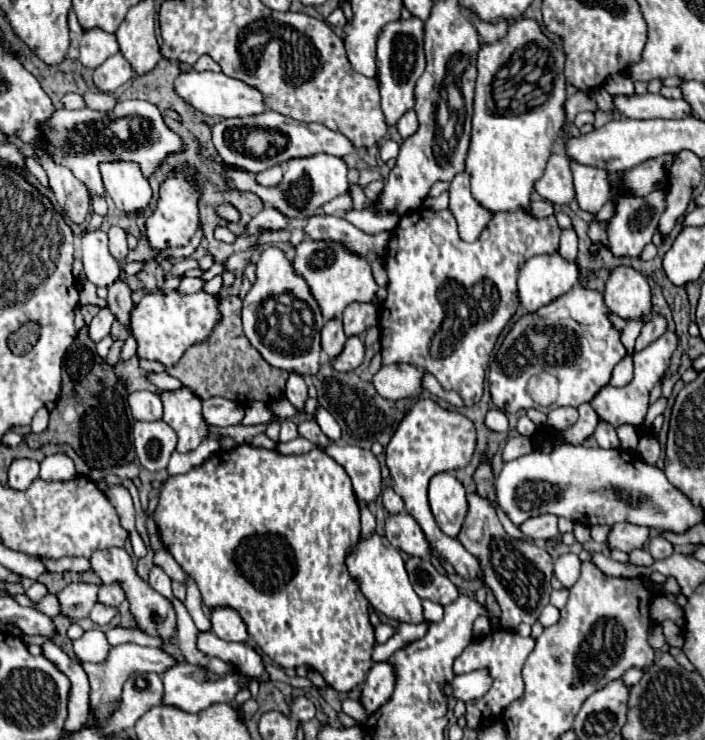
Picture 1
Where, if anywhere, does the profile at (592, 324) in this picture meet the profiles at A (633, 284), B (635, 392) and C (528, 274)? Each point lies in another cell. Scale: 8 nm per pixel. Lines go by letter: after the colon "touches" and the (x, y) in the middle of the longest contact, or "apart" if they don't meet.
A: touches (605, 304)
B: touches (596, 393)
C: touches (553, 300)

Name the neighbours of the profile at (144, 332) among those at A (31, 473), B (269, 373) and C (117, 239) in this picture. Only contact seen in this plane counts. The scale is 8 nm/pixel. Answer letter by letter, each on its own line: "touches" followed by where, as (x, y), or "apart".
A: apart
B: touches (192, 345)
C: apart

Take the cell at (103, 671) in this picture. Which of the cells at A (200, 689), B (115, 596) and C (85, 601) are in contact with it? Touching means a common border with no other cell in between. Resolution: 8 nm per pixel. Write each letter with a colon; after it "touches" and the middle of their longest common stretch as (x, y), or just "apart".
A: touches (169, 668)
B: apart
C: apart

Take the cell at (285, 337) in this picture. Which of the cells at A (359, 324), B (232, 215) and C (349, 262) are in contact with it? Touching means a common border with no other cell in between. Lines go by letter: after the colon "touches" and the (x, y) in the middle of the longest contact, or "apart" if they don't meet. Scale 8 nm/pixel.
A: apart
B: apart
C: touches (308, 290)

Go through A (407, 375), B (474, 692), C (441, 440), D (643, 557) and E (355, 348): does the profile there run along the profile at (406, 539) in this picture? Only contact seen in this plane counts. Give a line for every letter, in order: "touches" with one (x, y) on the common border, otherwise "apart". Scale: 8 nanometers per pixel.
A: apart
B: apart
C: touches (421, 529)
D: apart
E: apart

